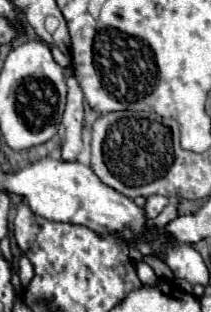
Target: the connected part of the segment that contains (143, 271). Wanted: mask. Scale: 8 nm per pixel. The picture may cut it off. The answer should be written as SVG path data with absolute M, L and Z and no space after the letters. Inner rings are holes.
M145 261L135 263L135 269L137 269L137 277L139 277L145 285L155 285L155 283L157 283L157 277L155 277L153 269L151 269Z

